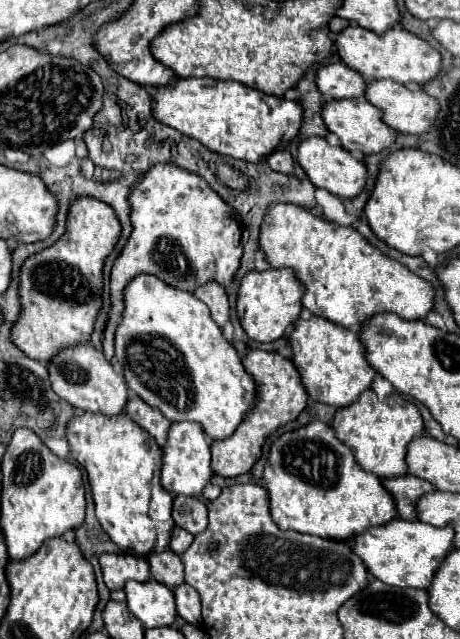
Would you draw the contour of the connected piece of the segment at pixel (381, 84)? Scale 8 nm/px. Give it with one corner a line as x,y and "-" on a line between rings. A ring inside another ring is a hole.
374,80
366,84
364,98
382,112
382,122
402,134
424,134
430,128
430,122
438,116
438,102
432,96
422,92
422,86
416,82
398,84
390,80

